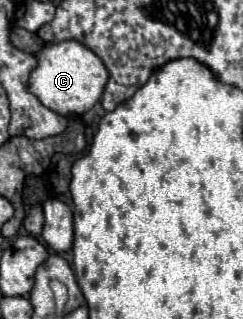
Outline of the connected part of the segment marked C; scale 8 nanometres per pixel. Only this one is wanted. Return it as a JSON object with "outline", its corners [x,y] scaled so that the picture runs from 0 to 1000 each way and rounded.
{"outline":[[[263,125],[263,132],[239,132],[239,138],[181,138],[165,163],[148,163],[148,213],[123,226],[123,245],[115,245],[115,282],[189,332],[189,339],[214,339],[222,351],[255,357],[255,364],[329,364],[346,357],[354,345],[370,345],[412,307],[420,307],[420,288],[428,288],[428,270],[444,257],[444,219],[436,207],[420,201],[420,188],[370,157],[354,150],[337,132],[321,125]]]}

